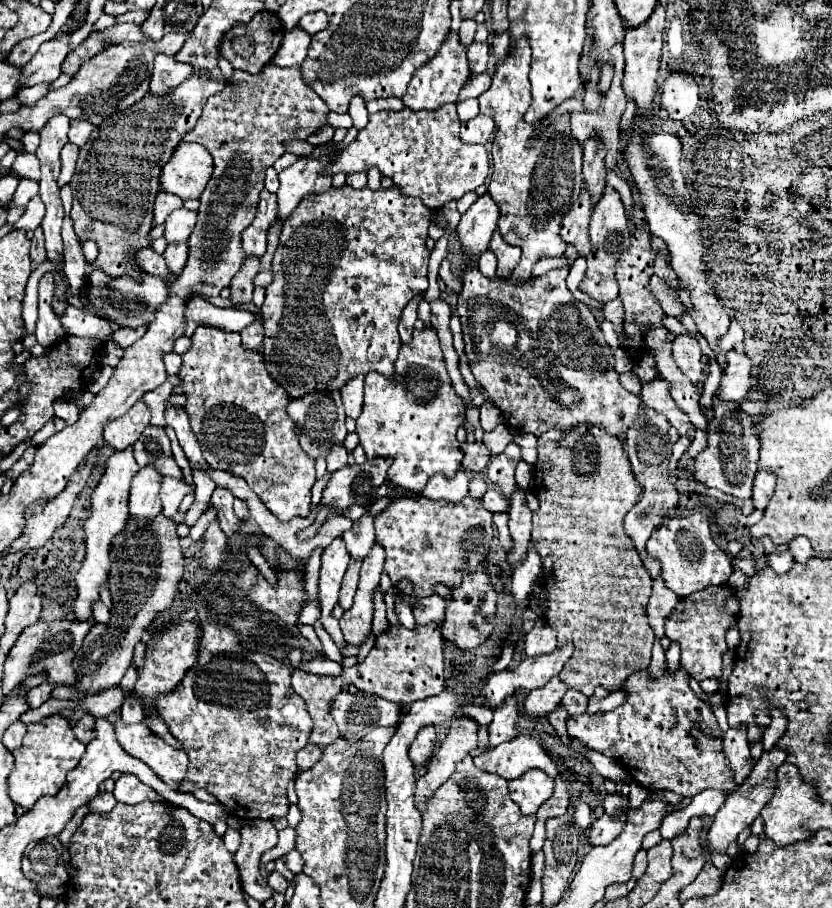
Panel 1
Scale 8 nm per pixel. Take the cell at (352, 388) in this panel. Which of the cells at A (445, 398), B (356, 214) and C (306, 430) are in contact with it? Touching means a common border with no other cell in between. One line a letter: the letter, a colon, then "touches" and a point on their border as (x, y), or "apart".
A: touches (363, 397)
B: touches (350, 379)
C: touches (342, 404)

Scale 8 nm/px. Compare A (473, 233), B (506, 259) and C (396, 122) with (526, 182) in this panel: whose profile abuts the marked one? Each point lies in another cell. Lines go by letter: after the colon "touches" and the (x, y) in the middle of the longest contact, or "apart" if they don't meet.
A: touches (498, 209)
B: touches (510, 245)
C: touches (490, 162)

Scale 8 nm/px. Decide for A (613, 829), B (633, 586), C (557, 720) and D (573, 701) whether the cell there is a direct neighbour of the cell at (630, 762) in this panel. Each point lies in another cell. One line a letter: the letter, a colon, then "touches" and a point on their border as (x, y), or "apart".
A: apart
B: touches (631, 674)
C: touches (565, 726)
D: touches (577, 714)

